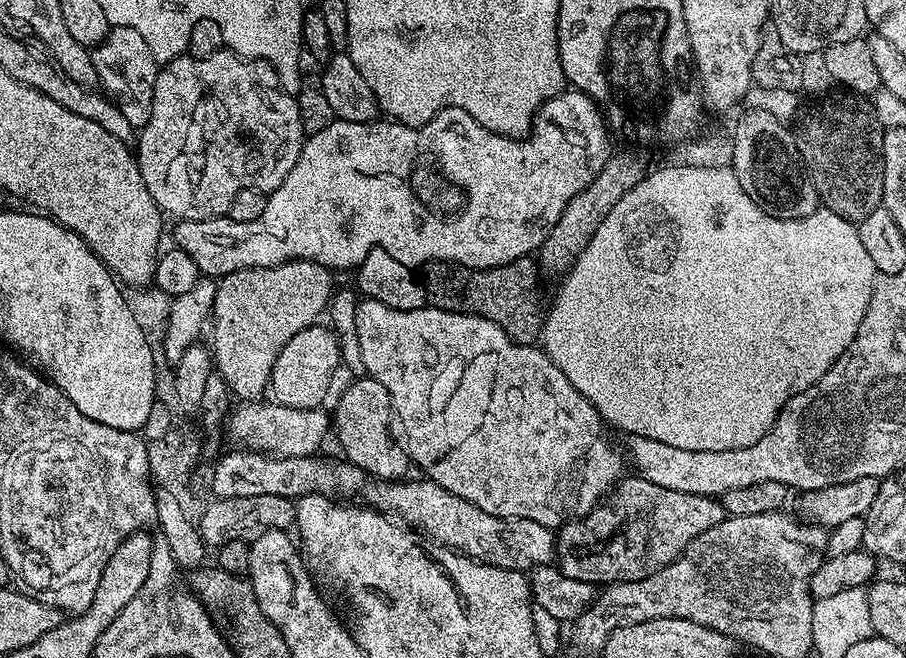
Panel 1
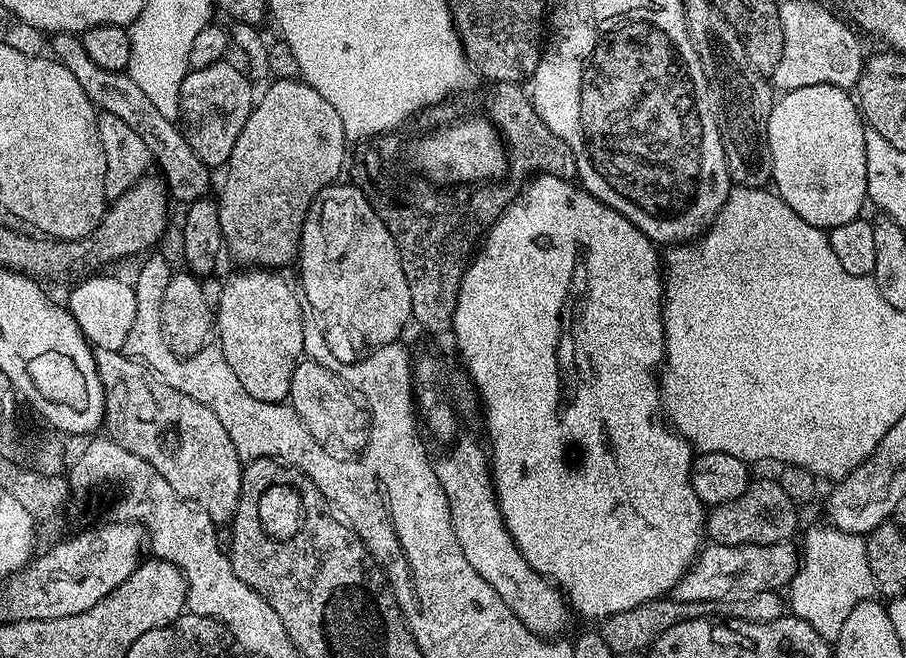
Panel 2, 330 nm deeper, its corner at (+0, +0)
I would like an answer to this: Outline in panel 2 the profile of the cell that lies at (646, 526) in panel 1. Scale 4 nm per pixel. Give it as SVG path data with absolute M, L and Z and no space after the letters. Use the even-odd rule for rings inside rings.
M779 479L756 480L749 483L746 494L730 502L715 505L706 516L706 536L713 544L783 544L796 532L798 506L780 485Z

